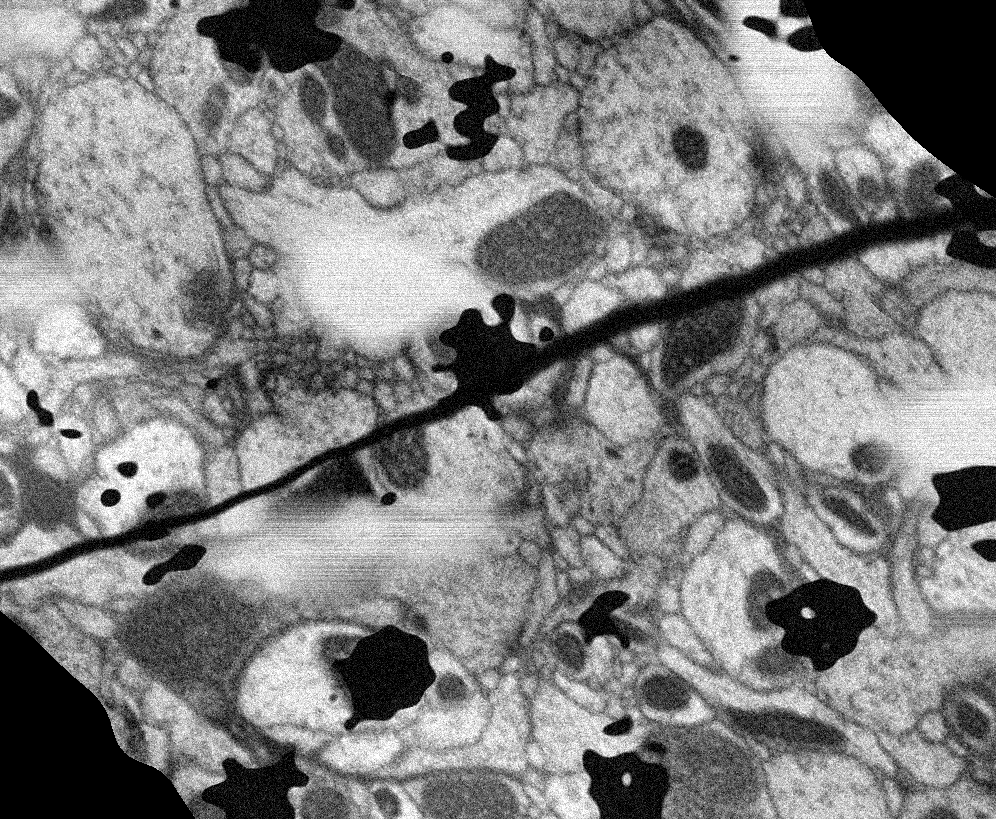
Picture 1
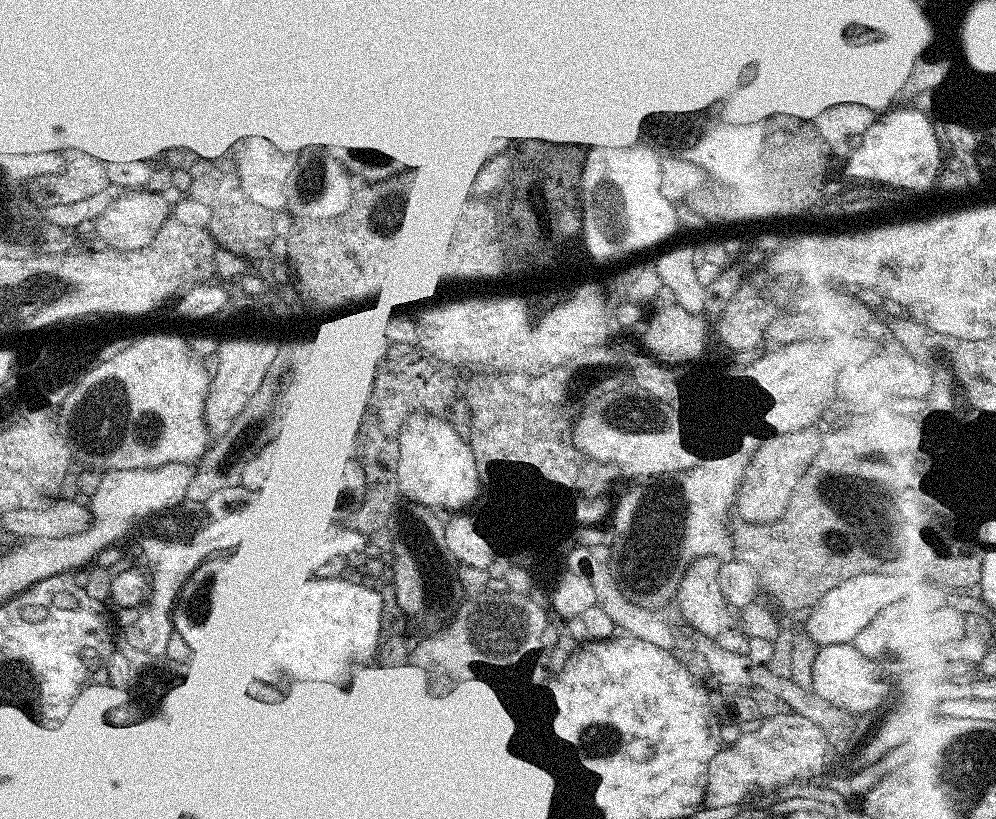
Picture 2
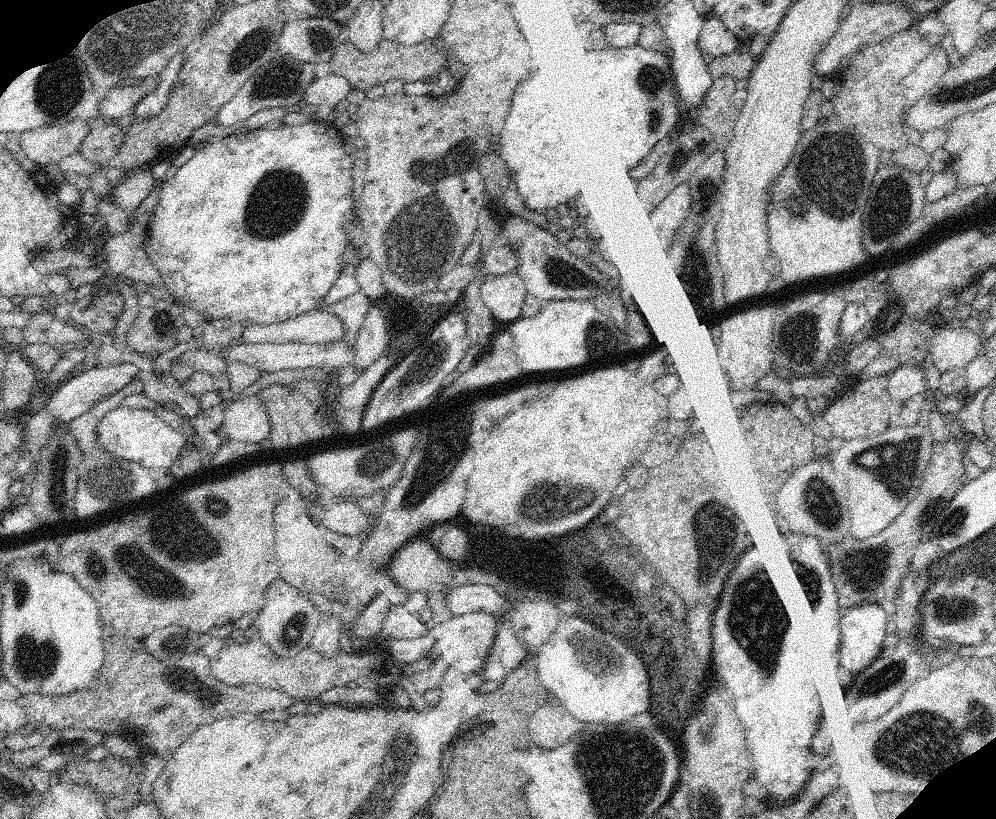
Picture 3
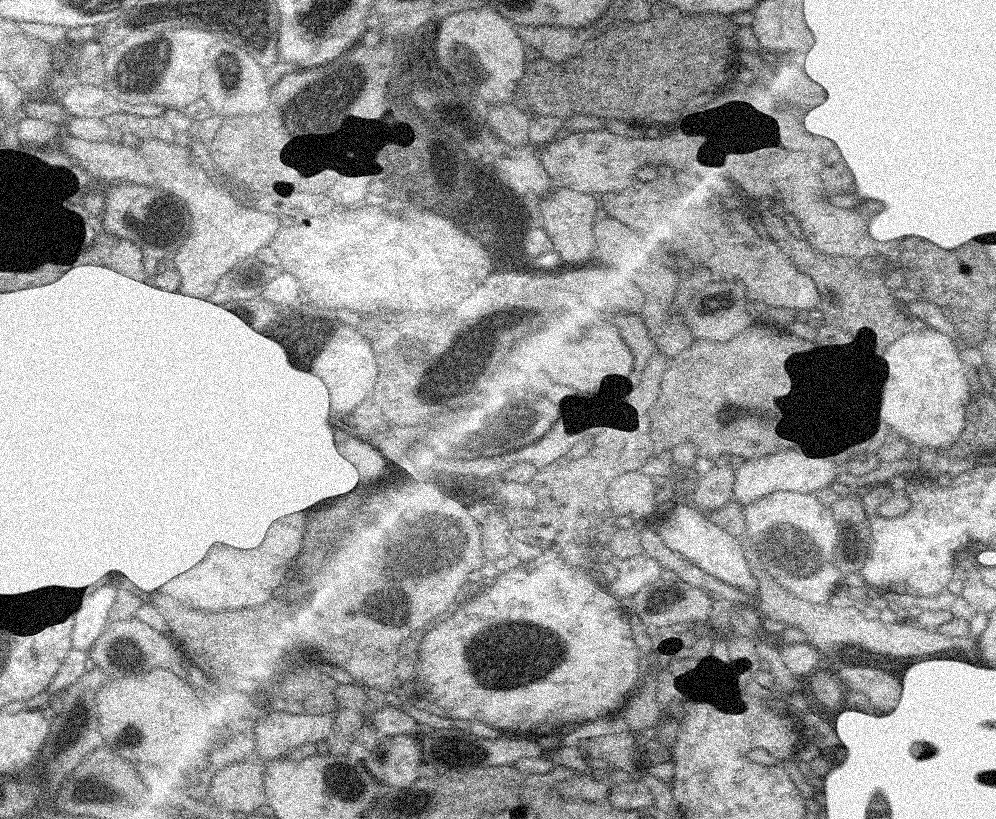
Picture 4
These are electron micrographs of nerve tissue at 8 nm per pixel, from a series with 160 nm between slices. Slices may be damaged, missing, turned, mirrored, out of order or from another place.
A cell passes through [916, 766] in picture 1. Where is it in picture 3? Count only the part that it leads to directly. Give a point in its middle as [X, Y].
[915, 85]

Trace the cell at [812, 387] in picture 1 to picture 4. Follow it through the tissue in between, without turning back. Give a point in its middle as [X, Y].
[235, 553]

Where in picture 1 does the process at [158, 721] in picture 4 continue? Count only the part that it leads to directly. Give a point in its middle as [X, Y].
[968, 344]

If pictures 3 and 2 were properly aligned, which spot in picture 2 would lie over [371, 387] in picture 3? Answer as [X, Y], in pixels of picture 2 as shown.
[612, 525]

